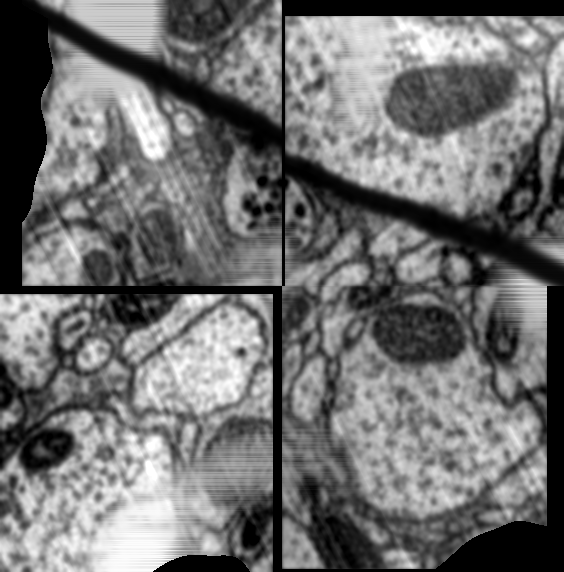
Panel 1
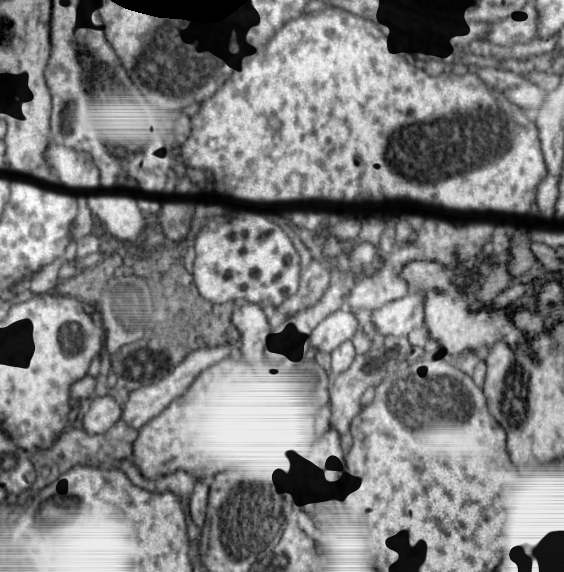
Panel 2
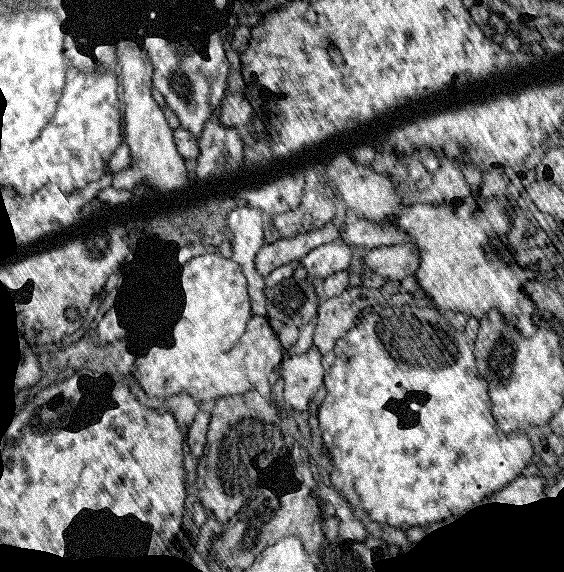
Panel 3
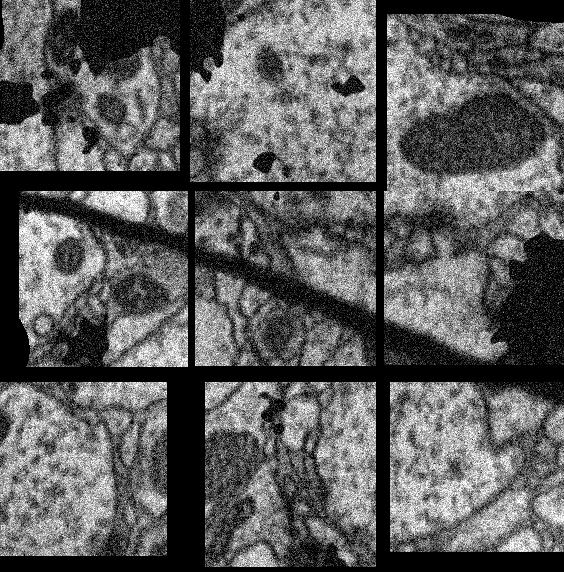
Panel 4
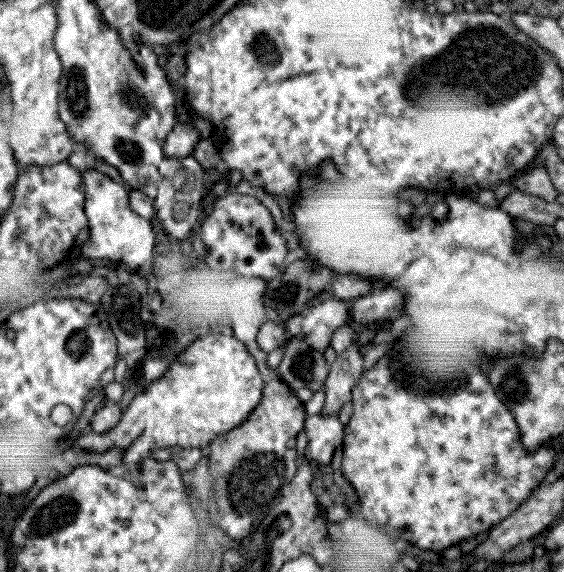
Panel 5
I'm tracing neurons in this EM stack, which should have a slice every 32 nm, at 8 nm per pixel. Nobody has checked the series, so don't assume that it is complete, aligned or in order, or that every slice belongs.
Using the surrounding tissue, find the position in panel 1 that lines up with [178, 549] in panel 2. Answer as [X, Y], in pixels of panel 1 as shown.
[165, 490]

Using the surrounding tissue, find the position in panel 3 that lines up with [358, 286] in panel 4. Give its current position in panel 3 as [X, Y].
[391, 210]

